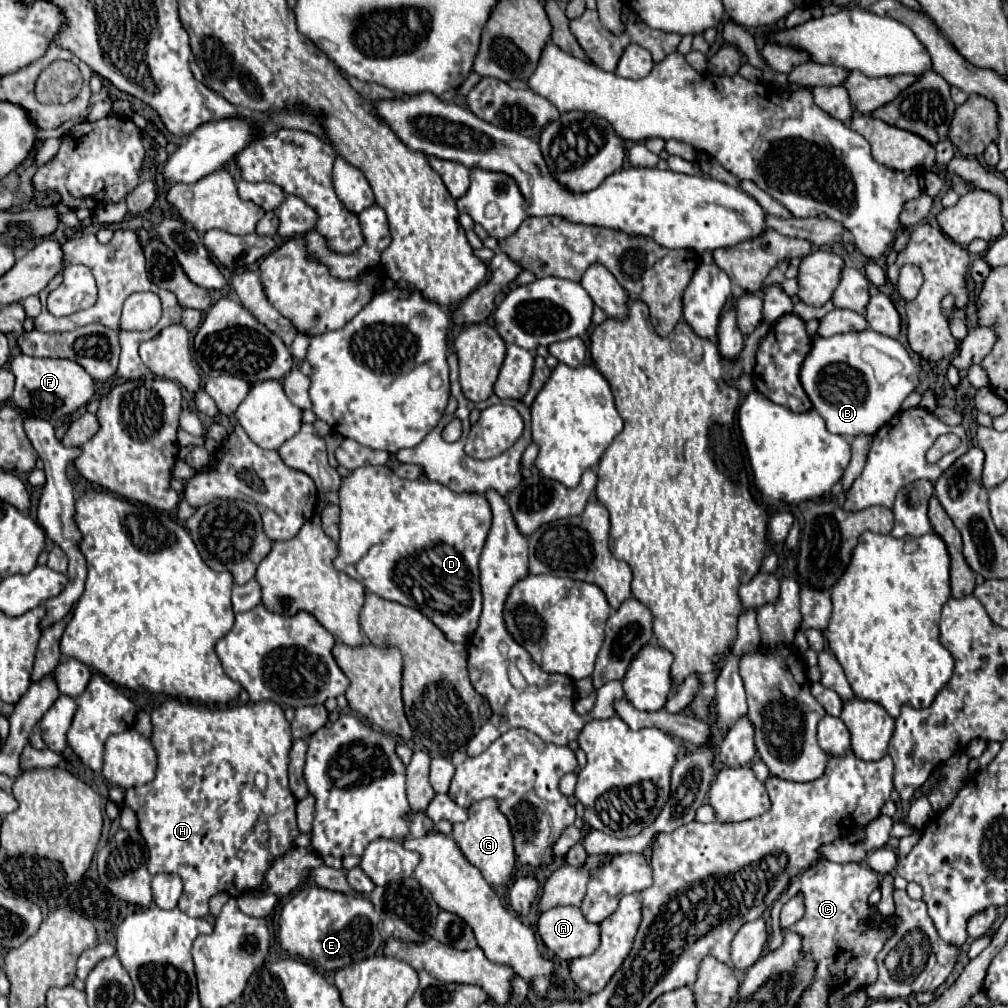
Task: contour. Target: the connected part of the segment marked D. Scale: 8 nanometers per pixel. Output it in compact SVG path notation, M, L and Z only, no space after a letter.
M364 466L342 478L340 490L340 540L334 568L358 580L380 598L410 606L426 614L452 642L468 642L478 626L482 592L478 560L484 548L492 512L484 494L458 494L432 480L402 480L388 466Z

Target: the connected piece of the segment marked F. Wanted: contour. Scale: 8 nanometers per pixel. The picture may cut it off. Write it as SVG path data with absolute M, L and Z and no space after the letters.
M18 354L10 360L10 372L16 378L12 402L24 420L42 418L56 424L68 414L76 412L80 406L84 406L94 394L94 380L72 360L32 358Z

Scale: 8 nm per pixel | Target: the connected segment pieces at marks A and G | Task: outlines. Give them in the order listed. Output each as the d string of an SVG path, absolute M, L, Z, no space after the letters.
M556 906L542 912L538 934L560 960L590 956L600 944L600 926L584 920L584 914L576 906Z
M490 798L490 800L480 800L472 804L468 810L468 820L452 826L452 838L462 850L462 854L466 856L466 860L482 872L488 884L502 886L512 878L512 868L516 862L514 842L512 842L508 820L498 810L496 800Z

